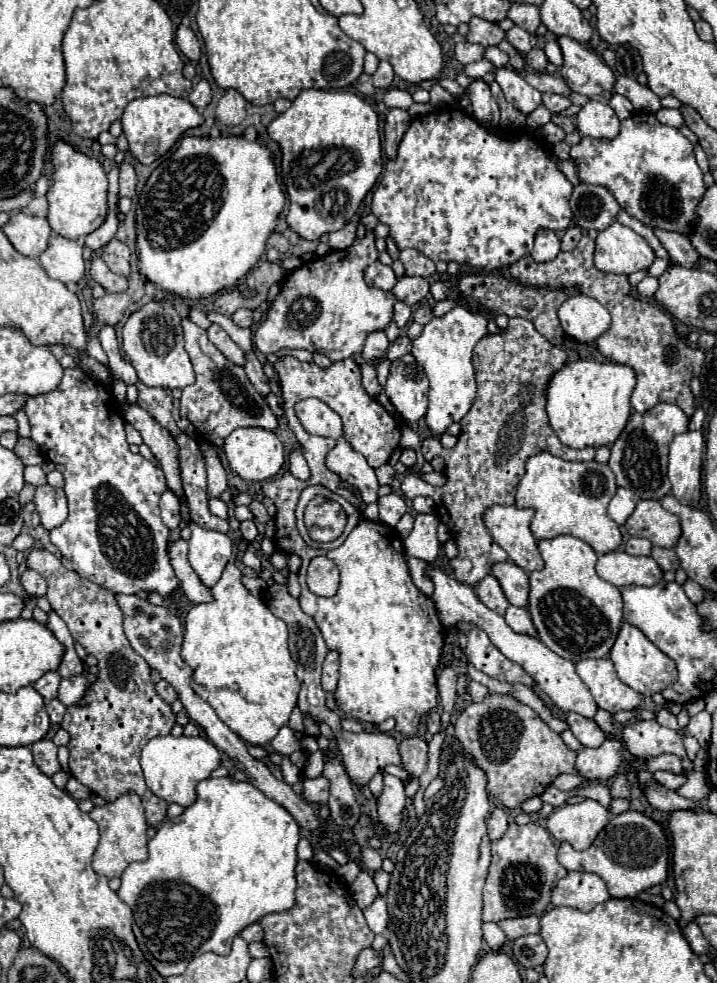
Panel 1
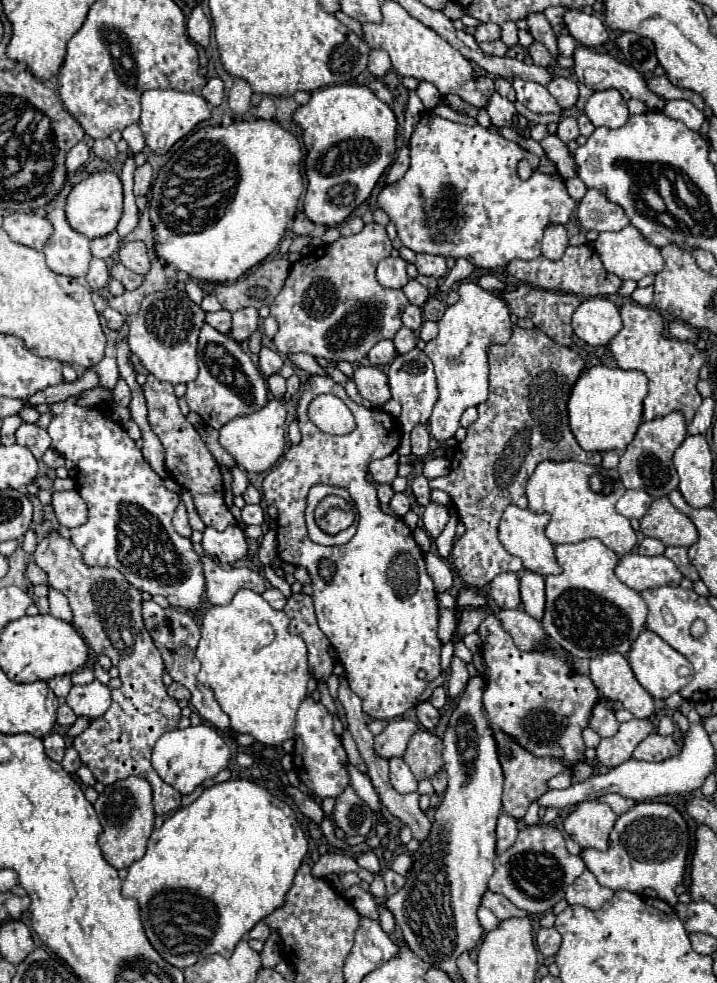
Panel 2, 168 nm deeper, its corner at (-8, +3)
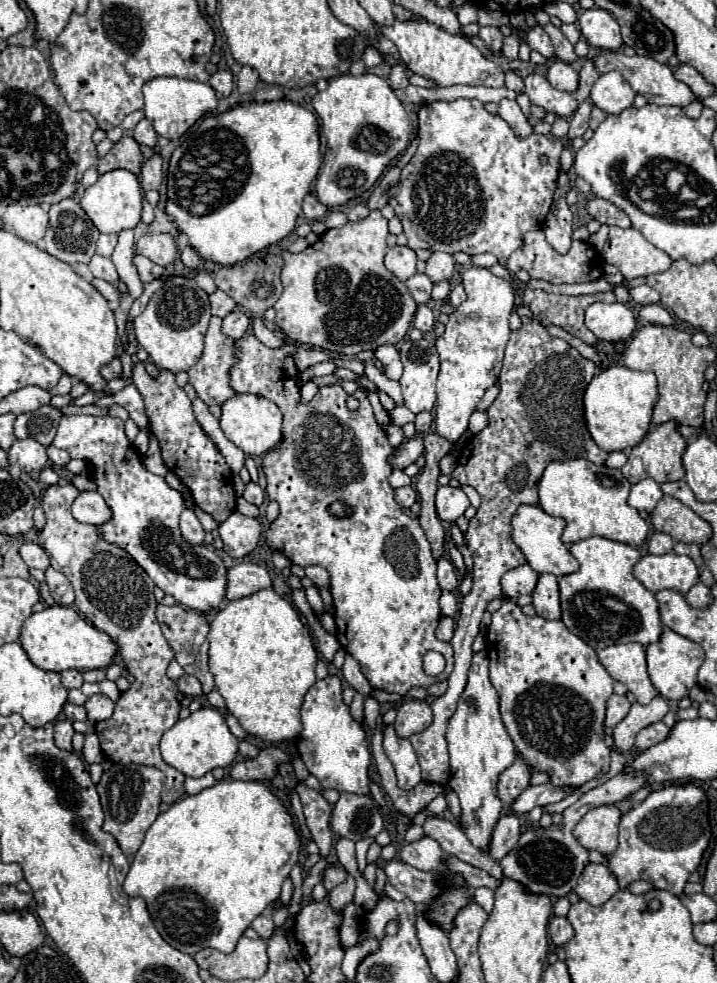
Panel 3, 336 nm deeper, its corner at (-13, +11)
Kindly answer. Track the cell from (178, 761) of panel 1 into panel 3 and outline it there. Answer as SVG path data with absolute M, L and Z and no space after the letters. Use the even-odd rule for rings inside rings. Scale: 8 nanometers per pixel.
M202 707L190 717L178 721L162 735L160 741L162 759L186 777L202 777L214 767L228 767L238 753L238 739L230 733L224 715L214 707Z

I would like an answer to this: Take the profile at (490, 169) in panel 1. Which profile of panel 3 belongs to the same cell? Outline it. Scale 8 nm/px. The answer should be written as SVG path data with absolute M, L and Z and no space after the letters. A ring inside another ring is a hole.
M476 99L422 105L418 111L418 137L418 151L402 169L400 181L390 189L388 197L388 203L404 225L408 247L444 253L464 251L468 255L492 253L500 263L506 263L510 253L524 245L524 235L528 231L542 229L560 173L558 159L564 149L560 141L536 133L518 137L502 117L488 113ZM540 157L546 157L548 161L542 163Z

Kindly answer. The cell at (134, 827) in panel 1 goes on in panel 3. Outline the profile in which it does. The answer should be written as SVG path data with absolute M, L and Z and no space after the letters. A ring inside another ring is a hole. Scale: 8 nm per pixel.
M112 765L108 771L104 771L98 783L98 795L106 815L102 829L114 835L124 855L134 855L140 849L148 827L156 821L160 813L158 807L160 807L162 785L164 785L164 775L156 767Z

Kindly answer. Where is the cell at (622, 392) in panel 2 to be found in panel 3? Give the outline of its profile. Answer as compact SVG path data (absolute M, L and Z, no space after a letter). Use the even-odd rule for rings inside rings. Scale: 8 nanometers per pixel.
M612 365L596 373L584 393L584 419L596 445L608 453L638 445L650 425L656 399L658 391L654 373L634 371L622 365Z

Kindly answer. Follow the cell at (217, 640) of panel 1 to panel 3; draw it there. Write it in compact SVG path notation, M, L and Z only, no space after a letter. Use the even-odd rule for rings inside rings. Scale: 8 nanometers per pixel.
M260 589L248 597L228 601L210 623L208 643L210 673L214 675L216 689L224 697L228 711L240 721L242 729L246 729L252 737L272 743L296 739L302 731L300 709L304 695L316 683L314 667L318 661L318 653L312 647L310 631L302 625L292 605L276 595L274 589Z

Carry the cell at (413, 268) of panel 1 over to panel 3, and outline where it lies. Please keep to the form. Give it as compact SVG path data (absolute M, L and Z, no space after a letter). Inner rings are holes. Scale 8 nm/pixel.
M434 251L430 255L430 259L426 261L426 275L432 281L442 281L442 279L450 279L454 273L454 257L450 253L440 253Z

